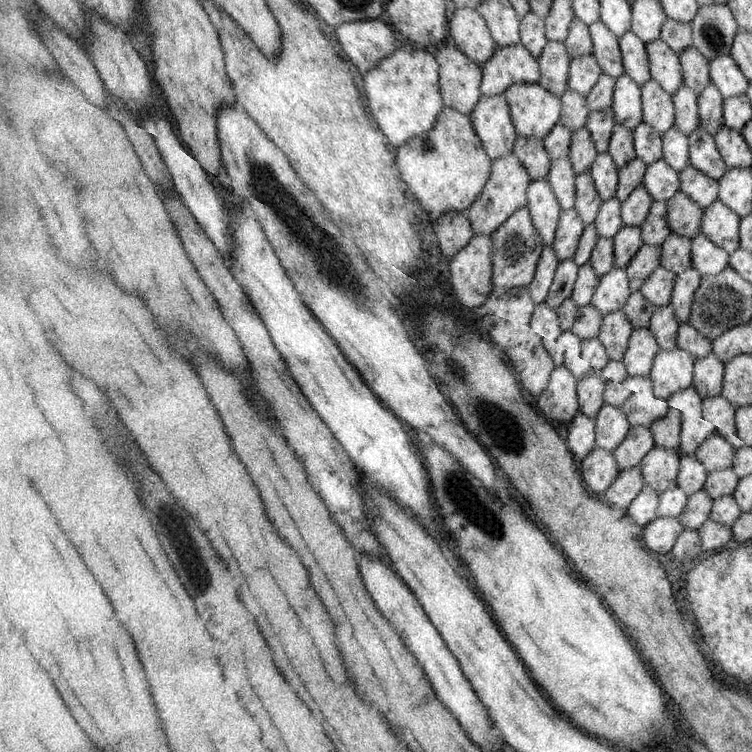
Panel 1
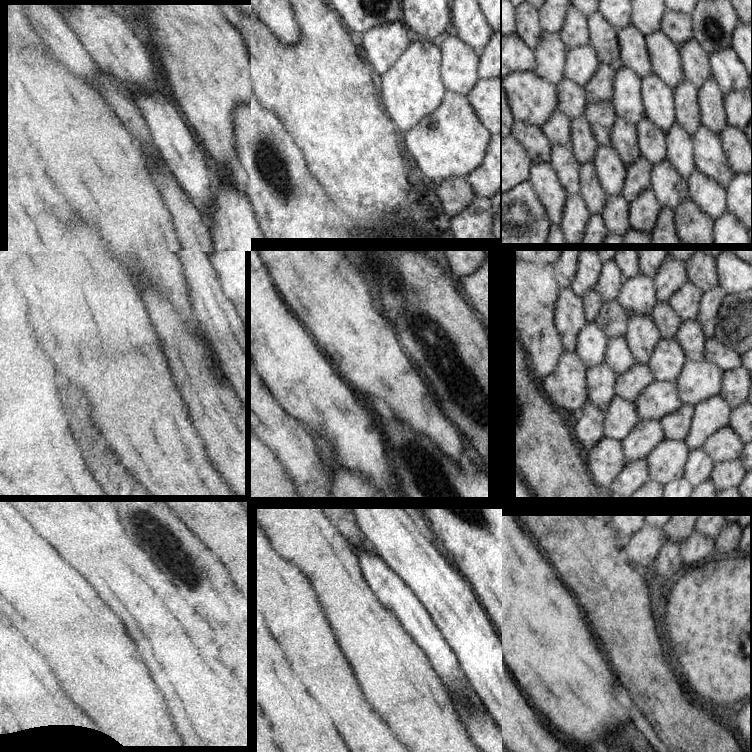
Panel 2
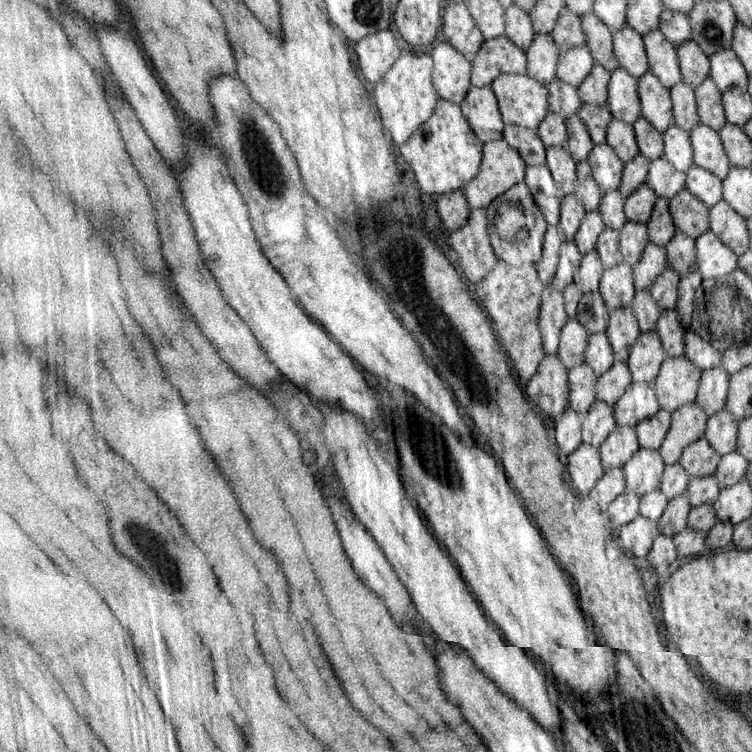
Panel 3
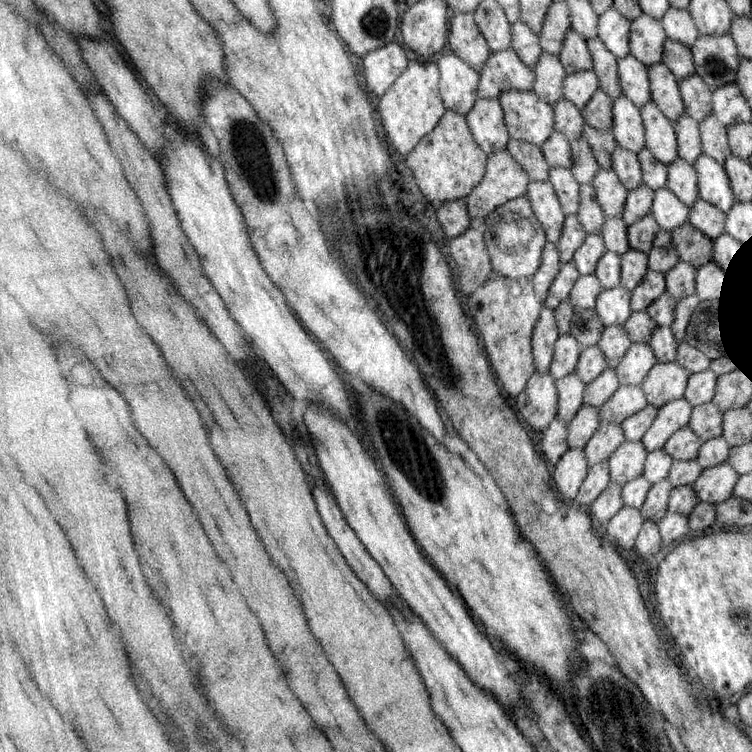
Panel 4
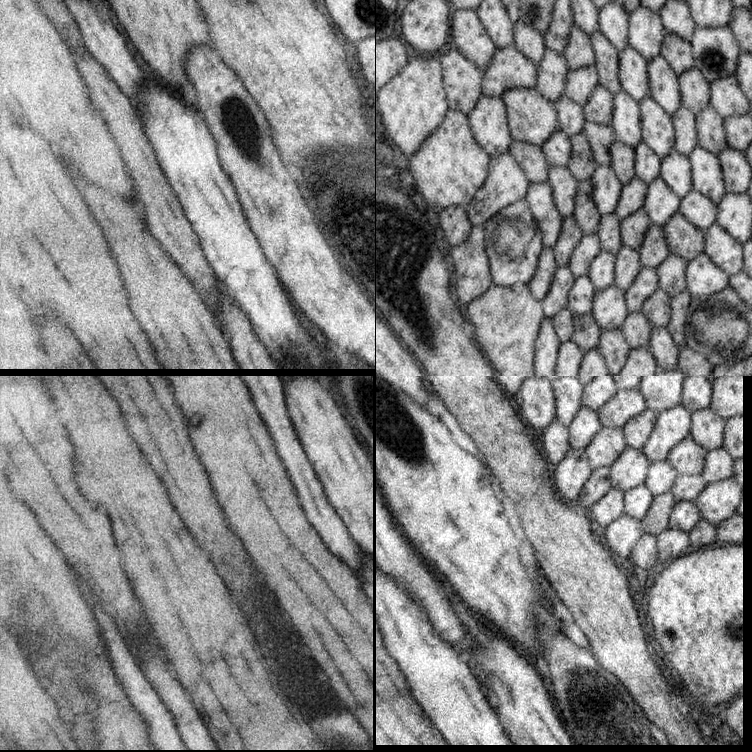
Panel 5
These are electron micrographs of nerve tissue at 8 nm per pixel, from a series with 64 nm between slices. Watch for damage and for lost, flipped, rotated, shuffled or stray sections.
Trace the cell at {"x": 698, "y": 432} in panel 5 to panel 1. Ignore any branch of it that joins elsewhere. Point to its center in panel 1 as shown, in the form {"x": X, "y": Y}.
{"x": 719, "y": 415}

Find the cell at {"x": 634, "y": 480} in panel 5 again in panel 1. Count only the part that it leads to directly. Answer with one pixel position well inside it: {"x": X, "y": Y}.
{"x": 660, "y": 471}

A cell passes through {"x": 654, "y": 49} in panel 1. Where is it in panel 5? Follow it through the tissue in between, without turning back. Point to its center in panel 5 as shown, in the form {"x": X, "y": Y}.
{"x": 665, "y": 84}

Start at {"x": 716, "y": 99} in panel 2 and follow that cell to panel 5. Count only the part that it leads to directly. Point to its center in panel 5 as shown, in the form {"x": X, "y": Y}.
{"x": 712, "y": 129}

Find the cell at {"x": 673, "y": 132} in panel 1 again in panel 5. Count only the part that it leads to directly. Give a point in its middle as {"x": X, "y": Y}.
{"x": 677, "y": 171}

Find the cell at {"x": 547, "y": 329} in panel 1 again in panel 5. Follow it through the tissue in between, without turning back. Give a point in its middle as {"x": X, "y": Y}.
{"x": 547, "y": 356}

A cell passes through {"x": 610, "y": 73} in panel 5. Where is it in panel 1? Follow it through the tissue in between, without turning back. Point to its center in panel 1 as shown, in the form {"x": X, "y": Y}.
{"x": 607, "y": 48}

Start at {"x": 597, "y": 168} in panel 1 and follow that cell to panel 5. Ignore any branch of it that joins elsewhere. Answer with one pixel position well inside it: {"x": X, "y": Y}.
{"x": 607, "y": 186}

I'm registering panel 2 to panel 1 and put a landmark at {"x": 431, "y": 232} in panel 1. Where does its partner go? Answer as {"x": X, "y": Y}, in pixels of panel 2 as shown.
{"x": 433, "y": 192}

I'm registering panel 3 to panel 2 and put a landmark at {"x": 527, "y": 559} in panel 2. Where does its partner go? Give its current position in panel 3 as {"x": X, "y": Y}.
{"x": 527, "y": 535}

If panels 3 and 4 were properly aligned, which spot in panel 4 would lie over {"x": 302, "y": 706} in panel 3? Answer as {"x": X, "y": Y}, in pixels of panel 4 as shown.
{"x": 315, "y": 702}

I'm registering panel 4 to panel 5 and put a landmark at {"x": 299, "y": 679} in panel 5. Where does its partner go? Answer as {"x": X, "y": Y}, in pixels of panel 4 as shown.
{"x": 313, "y": 686}

